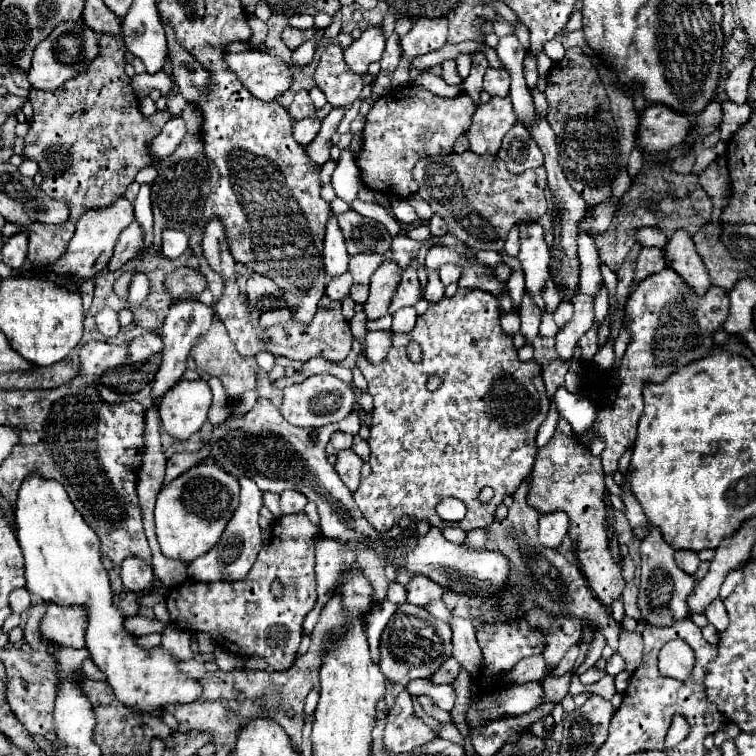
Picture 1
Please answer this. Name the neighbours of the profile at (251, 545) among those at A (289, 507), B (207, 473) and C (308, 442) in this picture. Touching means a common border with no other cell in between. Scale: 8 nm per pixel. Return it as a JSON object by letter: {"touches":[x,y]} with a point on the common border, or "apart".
{"A":"apart","B":{"touches":[237,505]},"C":{"touches":[253,480]}}

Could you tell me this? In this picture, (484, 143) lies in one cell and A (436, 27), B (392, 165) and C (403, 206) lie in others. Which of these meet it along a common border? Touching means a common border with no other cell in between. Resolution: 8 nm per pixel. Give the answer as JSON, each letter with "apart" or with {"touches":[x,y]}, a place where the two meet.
{"A":"apart","B":{"touches":[471,119]},"C":"apart"}

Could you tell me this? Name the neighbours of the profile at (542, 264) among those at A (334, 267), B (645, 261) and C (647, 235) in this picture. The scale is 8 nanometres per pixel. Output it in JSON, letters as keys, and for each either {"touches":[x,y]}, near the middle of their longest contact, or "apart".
{"A":"apart","B":"apart","C":"apart"}

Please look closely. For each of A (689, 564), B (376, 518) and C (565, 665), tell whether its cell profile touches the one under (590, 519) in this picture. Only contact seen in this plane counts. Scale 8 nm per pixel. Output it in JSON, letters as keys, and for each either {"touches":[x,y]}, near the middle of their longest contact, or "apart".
{"A":"apart","B":{"touches":[533,463]},"C":"apart"}

